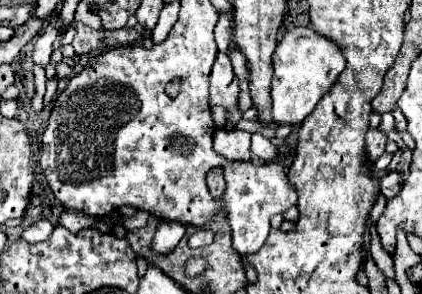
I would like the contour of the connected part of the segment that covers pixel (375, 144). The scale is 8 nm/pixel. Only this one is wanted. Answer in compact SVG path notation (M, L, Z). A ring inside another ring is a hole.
M370 128L366 132L366 150L368 150L368 156L372 162L376 162L376 158L380 158L380 154L384 152L386 140L388 140L388 136L380 128Z

